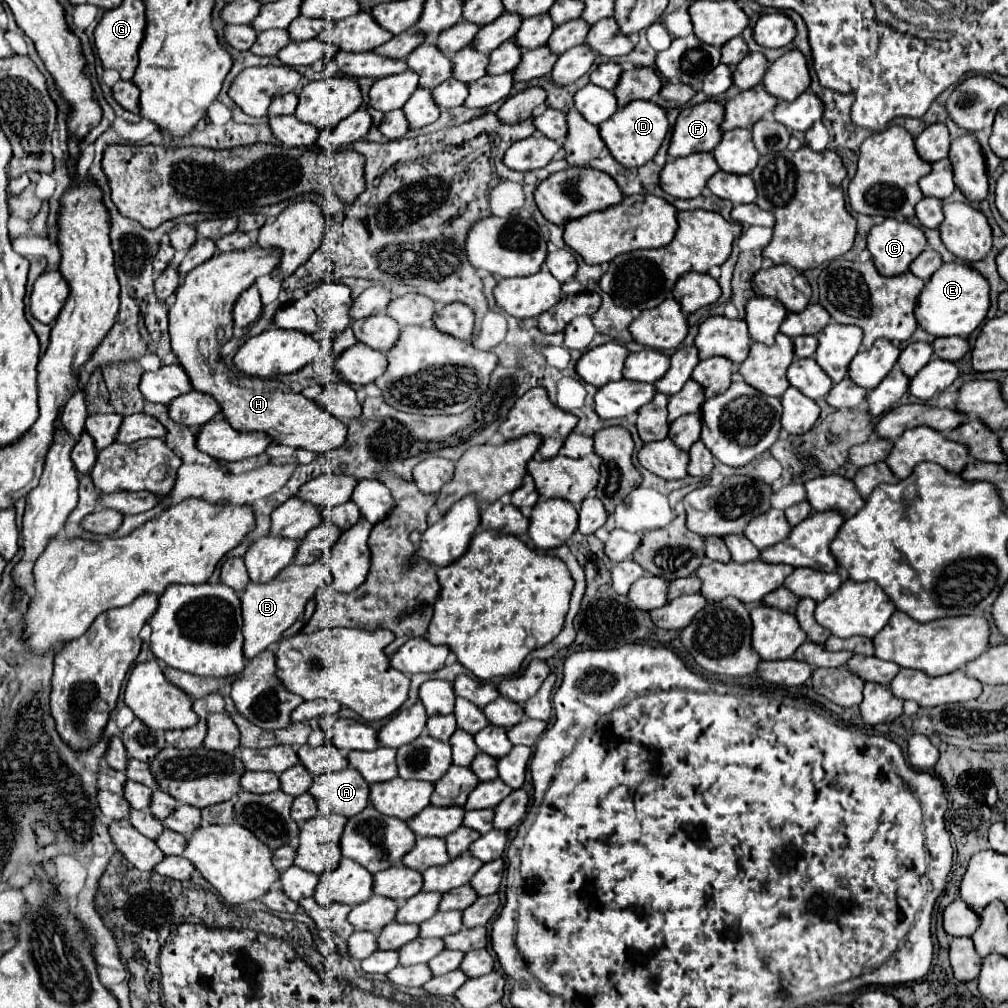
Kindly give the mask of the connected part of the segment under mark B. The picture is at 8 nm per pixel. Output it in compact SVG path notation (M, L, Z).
M315 561L303 567L297 563L291 563L269 583L249 583L241 597L245 657L253 659L261 651L277 643L283 631L289 629L299 619L299 615L305 611L305 605L309 599L315 597L315 591L329 583L331 583L331 571L323 561Z

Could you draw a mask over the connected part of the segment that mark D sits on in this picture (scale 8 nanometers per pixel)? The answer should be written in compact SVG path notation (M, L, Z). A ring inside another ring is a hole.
M631 101L629 105L619 109L611 119L601 123L599 131L601 131L601 139L605 141L611 155L623 167L633 169L633 167L645 165L647 161L651 161L655 157L663 139L669 133L669 121L667 121L667 115L665 115L663 107L659 107L651 101Z

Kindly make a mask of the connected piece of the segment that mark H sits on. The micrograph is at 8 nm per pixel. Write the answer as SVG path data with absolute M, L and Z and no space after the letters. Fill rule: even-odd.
M253 245L251 249L245 249L245 251L219 253L219 255L211 257L209 261L205 261L203 265L189 271L187 277L185 277L185 283L179 287L179 291L175 295L177 299L175 299L173 307L169 309L171 347L173 347L175 355L179 357L183 369L187 371L193 389L215 397L219 401L221 409L223 409L225 419L235 429L241 429L241 431L265 431L265 433L271 433L273 443L301 447L301 449L309 449L309 451L315 451L315 453L327 453L329 449L339 447L339 445L345 443L347 425L343 421L331 417L331 413L327 413L323 407L319 407L317 401L305 399L301 393L291 391L281 381L257 379L257 377L247 377L247 375L235 373L221 361L221 357L217 357L217 355L221 355L219 353L221 347L233 335L233 313L231 311L233 311L233 305L235 305L237 297L245 289L249 289L255 283L257 277L269 275L277 265L279 265L279 253L275 249L259 249L257 245Z

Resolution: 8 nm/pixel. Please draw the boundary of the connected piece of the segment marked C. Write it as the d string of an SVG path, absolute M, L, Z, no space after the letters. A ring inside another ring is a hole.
M885 219L867 235L867 249L873 255L877 271L885 277L909 271L909 265L921 255L925 245L923 229L907 221Z

